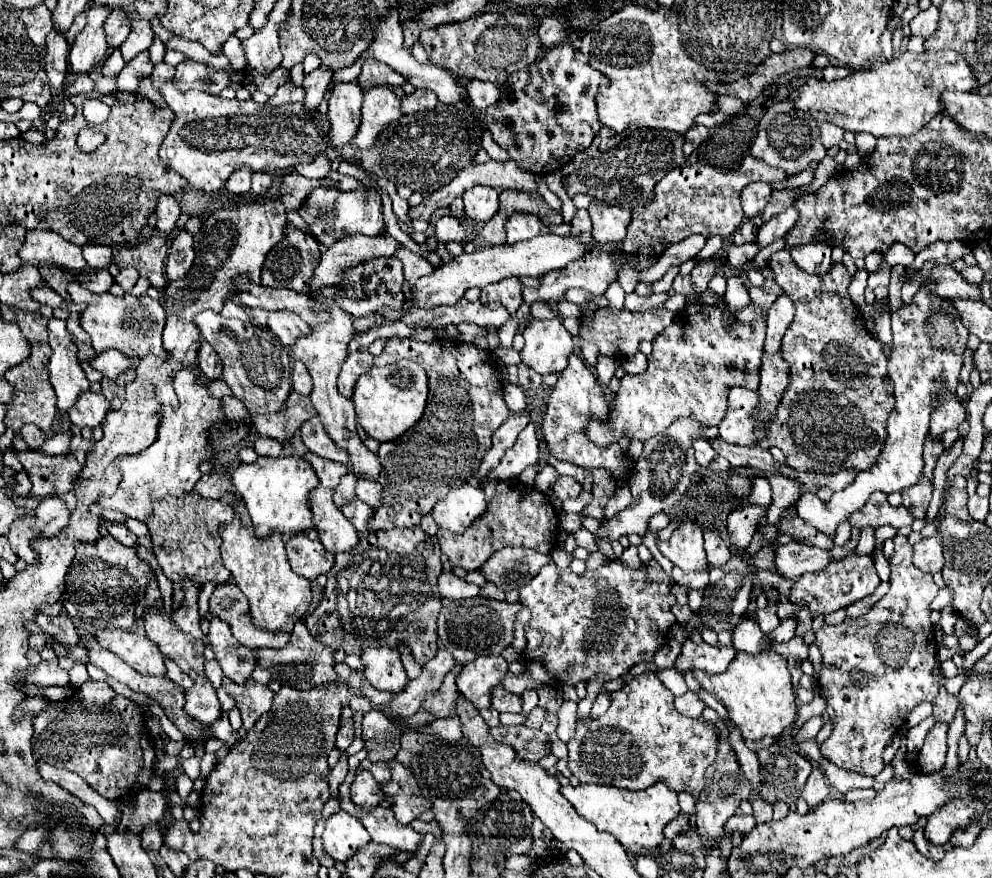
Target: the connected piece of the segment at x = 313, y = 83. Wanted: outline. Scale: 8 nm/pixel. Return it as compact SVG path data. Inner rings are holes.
M318 67L314 69L312 73L308 73L304 77L304 89L306 89L306 99L304 99L304 105L308 109L316 109L320 105L320 101L324 99L324 93L332 81L332 69L328 67Z

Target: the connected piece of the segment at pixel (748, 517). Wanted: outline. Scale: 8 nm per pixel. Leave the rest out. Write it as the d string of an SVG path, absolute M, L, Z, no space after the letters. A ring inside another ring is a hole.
M748 505L742 509L734 509L728 515L728 533L730 533L730 541L738 547L738 549L746 549L752 541L752 535L758 529L760 519L768 513L768 507L762 505Z

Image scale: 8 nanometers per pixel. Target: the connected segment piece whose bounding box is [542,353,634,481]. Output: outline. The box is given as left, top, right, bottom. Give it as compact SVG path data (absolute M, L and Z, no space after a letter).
M572 353L568 357L568 367L558 373L558 383L556 383L552 395L550 395L550 401L548 401L548 407L546 407L546 417L542 421L542 433L544 433L544 439L548 443L550 453L556 459L568 461L568 463L574 463L574 465L580 465L580 467L586 467L590 471L596 469L596 467L606 467L614 475L624 475L624 481L626 481L630 477L632 469L634 469L634 463L628 459L626 451L624 453L616 453L614 447L608 447L608 449L596 447L584 435L586 423L590 419L606 419L608 409L610 407L606 403L602 387L594 379L592 371L584 365L582 357Z

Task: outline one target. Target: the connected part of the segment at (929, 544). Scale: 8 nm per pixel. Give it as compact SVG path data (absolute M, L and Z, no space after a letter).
M936 533L928 539L922 539L920 543L914 545L914 555L912 555L914 565L924 571L924 573L936 573L942 571L944 565L944 545L942 545L942 535Z

